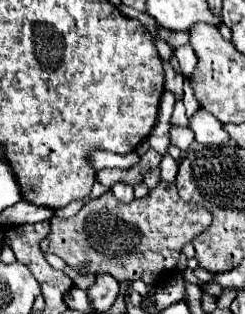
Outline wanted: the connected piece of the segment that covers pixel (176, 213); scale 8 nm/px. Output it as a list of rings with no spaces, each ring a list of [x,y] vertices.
[[[161,181],[145,199],[133,199],[131,203],[119,201],[119,205],[117,205],[117,199],[113,197],[113,193],[105,193],[105,197],[87,201],[83,205],[83,209],[69,219],[51,217],[51,231],[41,241],[41,251],[61,257],[67,265],[87,263],[89,267],[83,271],[83,275],[109,273],[109,275],[117,277],[117,281],[121,281],[121,283],[141,279],[147,285],[153,285],[153,283],[157,283],[157,279],[161,275],[173,271],[173,267],[181,255],[181,247],[185,243],[191,243],[193,237],[201,235],[209,225],[211,225],[211,213],[205,207],[181,201],[175,185]]]

